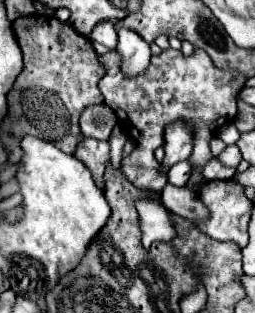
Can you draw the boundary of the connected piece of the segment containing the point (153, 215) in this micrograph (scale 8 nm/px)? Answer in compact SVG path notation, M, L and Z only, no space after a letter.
M138 198L136 210L140 216L140 230L142 230L142 246L150 248L152 242L162 240L170 242L176 238L174 222L170 220L170 210L154 198Z

